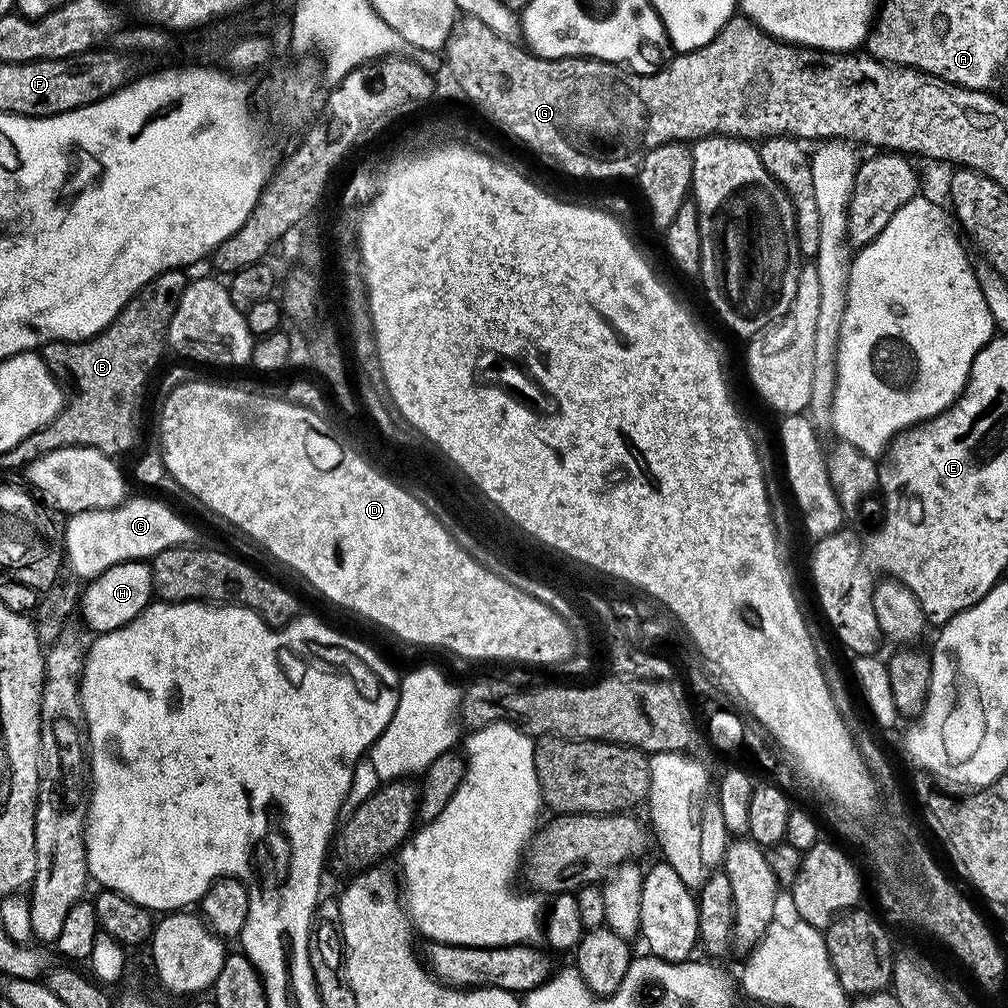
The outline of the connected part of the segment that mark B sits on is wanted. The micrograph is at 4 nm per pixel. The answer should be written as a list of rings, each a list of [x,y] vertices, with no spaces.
[[[171,268],[169,272],[158,274],[106,326],[98,335],[89,340],[45,344],[42,355],[46,366],[61,382],[72,380],[72,392],[67,393],[64,408],[52,419],[51,424],[38,429],[30,438],[26,438],[18,446],[14,446],[2,457],[2,464],[8,468],[23,469],[25,465],[47,452],[60,447],[93,447],[106,455],[116,458],[119,452],[128,452],[136,444],[136,435],[140,432],[140,407],[144,404],[144,391],[148,388],[148,379],[152,371],[160,364],[160,359],[166,353],[168,339],[168,323],[178,308],[178,298],[182,298],[182,290],[187,286],[189,277],[181,269]]]

